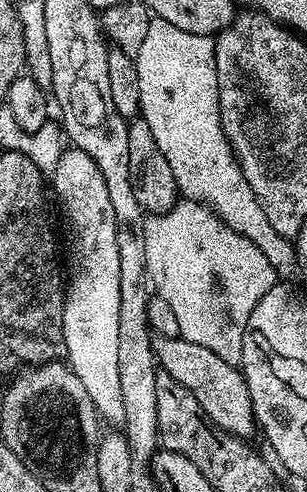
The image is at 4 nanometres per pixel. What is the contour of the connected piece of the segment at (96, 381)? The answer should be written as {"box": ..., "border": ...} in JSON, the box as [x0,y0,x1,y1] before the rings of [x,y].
{"box":[52,148,124,428],"border":[[[77,148],[63,149],[60,164],[52,175],[52,190],[58,193],[62,210],[67,220],[74,225],[74,251],[70,254],[68,281],[65,283],[64,358],[70,370],[80,376],[80,384],[84,384],[88,396],[92,396],[92,404],[99,419],[118,428],[124,420],[124,396],[120,396],[120,368],[116,368],[117,336],[120,336],[120,247],[116,244],[116,211],[108,196],[108,184],[104,184],[104,176],[100,176],[100,168],[96,168],[96,160]]]}

